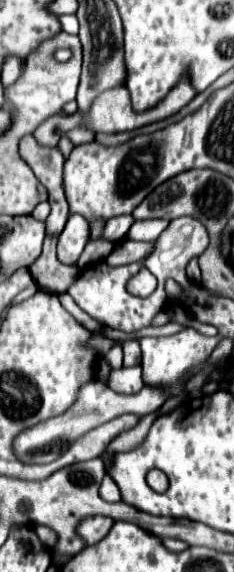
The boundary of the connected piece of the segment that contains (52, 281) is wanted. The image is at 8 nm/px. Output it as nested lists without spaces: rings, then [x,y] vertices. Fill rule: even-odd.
[[[46,238],[44,240],[44,250],[42,256],[30,266],[30,272],[36,280],[36,284],[42,290],[62,294],[68,290],[68,286],[74,282],[78,276],[76,266],[64,266],[56,258],[56,238]]]

